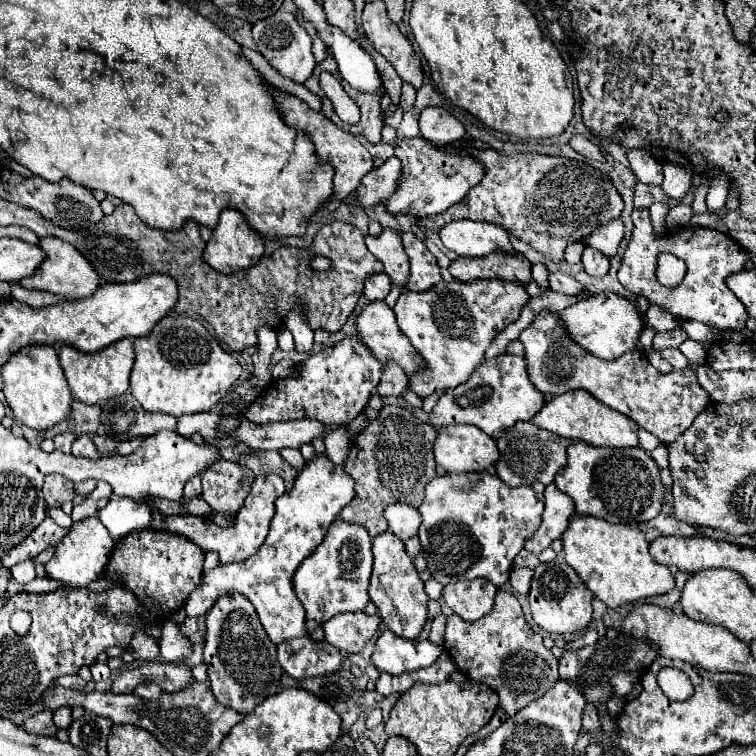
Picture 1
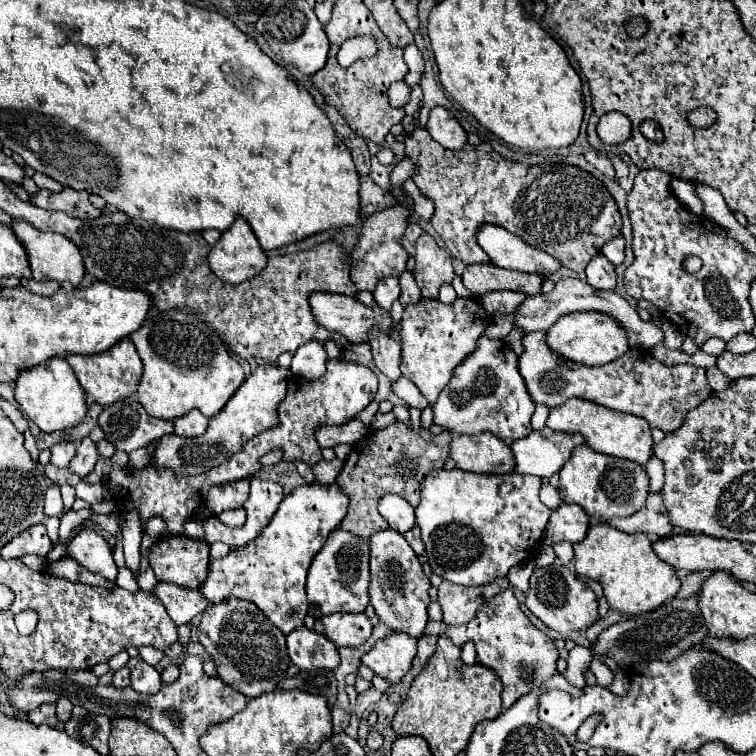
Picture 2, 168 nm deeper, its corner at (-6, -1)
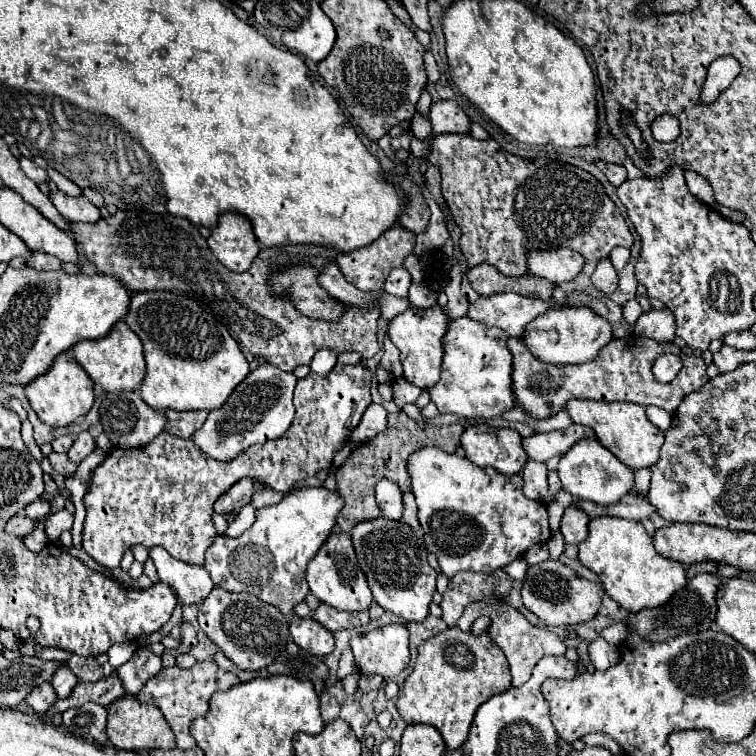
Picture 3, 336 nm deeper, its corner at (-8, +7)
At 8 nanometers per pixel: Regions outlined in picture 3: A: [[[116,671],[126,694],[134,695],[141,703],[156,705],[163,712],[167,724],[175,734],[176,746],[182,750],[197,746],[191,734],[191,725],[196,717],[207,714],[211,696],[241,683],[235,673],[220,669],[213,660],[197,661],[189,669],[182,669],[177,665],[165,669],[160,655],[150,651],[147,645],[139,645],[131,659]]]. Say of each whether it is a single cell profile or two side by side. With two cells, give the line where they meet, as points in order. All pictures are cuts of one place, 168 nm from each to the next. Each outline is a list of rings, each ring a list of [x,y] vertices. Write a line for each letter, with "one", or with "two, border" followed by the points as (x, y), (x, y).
A: two, border (162, 667), (149, 680), (135, 695)

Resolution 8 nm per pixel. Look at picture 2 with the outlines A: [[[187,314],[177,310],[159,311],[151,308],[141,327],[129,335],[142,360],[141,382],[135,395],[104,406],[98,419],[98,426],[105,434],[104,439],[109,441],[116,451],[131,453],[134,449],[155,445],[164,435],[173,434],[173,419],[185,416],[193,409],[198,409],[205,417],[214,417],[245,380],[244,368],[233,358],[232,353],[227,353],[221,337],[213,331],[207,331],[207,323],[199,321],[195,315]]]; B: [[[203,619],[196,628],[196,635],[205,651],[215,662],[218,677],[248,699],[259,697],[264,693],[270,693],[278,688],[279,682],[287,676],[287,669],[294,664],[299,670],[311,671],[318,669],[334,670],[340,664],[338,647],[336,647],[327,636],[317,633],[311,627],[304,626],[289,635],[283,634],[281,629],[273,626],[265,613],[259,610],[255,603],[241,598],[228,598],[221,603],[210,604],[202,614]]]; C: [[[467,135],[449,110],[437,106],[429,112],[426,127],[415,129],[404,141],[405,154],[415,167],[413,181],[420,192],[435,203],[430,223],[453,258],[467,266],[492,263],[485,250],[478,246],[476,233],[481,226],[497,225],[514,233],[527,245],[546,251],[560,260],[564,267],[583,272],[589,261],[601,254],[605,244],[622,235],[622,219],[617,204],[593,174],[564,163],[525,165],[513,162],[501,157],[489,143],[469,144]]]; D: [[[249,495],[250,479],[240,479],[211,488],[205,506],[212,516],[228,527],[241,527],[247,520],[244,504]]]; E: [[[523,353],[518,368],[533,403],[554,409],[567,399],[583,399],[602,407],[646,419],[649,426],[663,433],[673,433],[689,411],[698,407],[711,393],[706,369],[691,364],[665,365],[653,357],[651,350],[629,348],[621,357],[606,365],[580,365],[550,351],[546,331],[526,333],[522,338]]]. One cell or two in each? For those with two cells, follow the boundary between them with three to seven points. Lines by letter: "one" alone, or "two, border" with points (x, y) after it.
A: two, border (135, 395), (140, 405), (149, 414), (165, 418), (171, 422)
B: two, border (286, 636), (286, 650), (292, 663)
C: two, border (424, 129), (446, 148), (457, 149), (467, 143)
D: two, border (243, 508), (223, 510), (215, 515)
E: one

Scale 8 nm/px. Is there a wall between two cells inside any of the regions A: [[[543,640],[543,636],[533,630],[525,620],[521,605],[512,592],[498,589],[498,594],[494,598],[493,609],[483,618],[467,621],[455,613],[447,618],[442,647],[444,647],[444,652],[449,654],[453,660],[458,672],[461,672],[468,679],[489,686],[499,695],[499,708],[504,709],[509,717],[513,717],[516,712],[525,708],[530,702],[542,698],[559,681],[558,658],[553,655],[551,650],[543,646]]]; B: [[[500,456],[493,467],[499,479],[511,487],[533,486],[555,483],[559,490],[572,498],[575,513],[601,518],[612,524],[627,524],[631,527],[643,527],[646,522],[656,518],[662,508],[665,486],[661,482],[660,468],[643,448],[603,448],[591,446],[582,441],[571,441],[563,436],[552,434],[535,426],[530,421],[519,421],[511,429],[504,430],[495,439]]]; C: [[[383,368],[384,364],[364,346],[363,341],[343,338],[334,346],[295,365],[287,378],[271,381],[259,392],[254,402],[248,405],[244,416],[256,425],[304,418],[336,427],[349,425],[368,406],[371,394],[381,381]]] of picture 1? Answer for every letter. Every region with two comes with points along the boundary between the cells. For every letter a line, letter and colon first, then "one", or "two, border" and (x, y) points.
A: one
B: two, border (572, 441), (566, 448), (566, 461), (554, 476), (554, 482)
C: one

